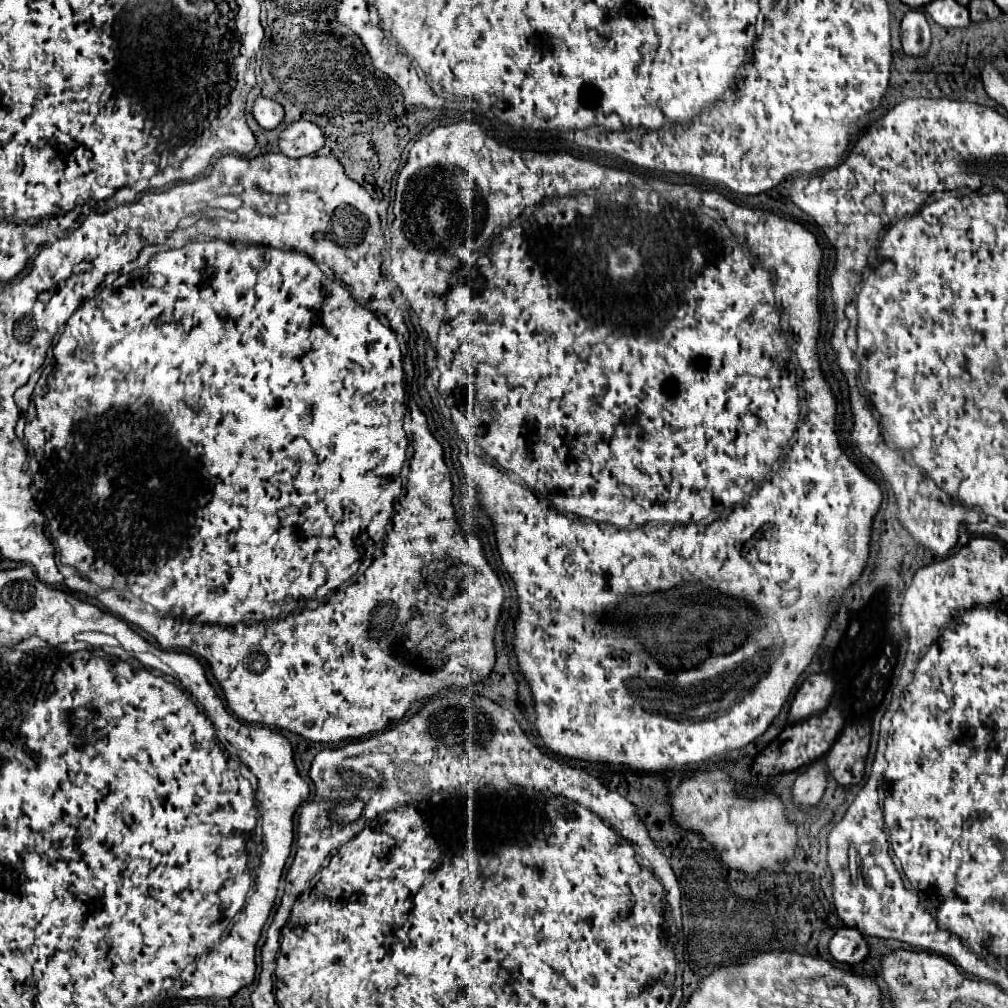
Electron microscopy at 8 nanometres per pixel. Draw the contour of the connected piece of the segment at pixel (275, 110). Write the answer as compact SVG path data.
M259 96L255 100L255 106L253 106L253 118L257 120L257 124L261 128L267 128L267 130L275 130L283 118L285 118L285 110L281 104L269 100L269 98L263 98Z

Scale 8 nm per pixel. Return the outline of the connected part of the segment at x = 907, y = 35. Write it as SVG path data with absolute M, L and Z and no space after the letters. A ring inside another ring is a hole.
M909 12L901 20L901 42L905 54L913 58L923 58L931 46L931 28L923 12Z

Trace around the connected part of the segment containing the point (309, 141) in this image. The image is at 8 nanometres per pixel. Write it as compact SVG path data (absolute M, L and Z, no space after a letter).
M307 120L289 124L279 138L279 148L289 158L301 158L317 154L325 146L323 130Z

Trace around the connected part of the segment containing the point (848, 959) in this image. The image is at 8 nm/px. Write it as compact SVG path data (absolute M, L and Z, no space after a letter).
M841 928L831 938L829 952L831 952L831 956L837 962L857 964L857 962L861 962L869 954L869 948L867 948L867 942L865 942L865 938L861 936L859 930L855 930L855 928Z

